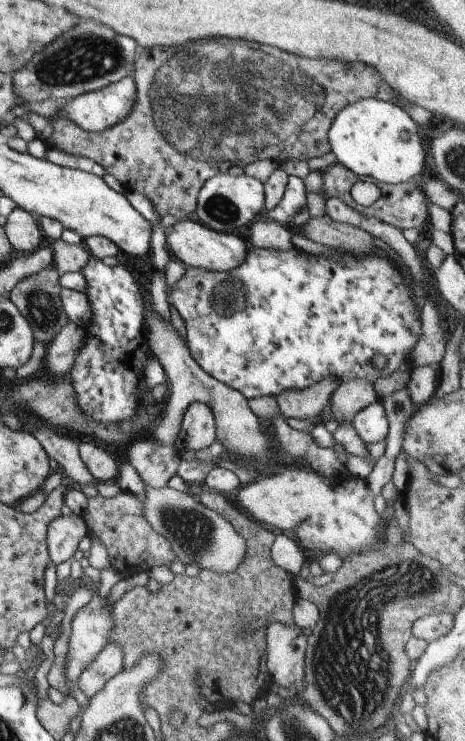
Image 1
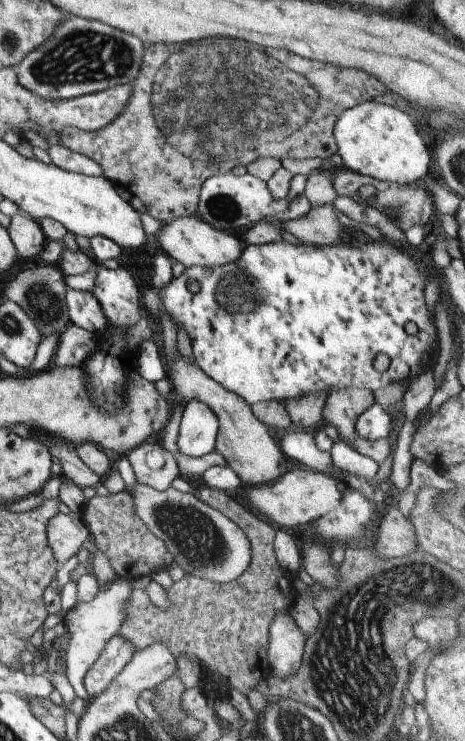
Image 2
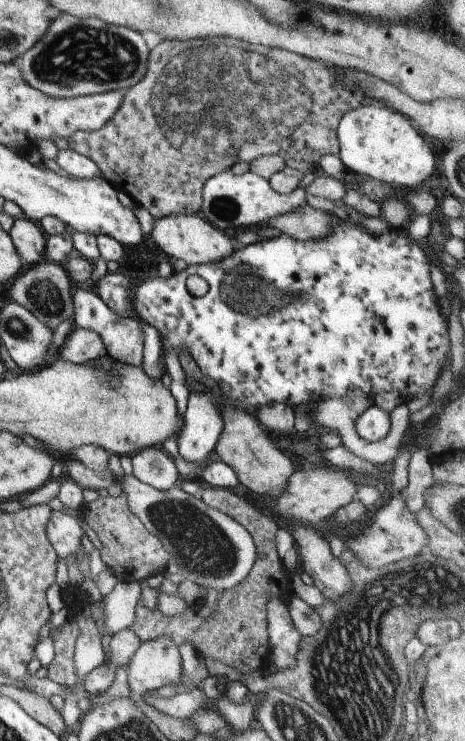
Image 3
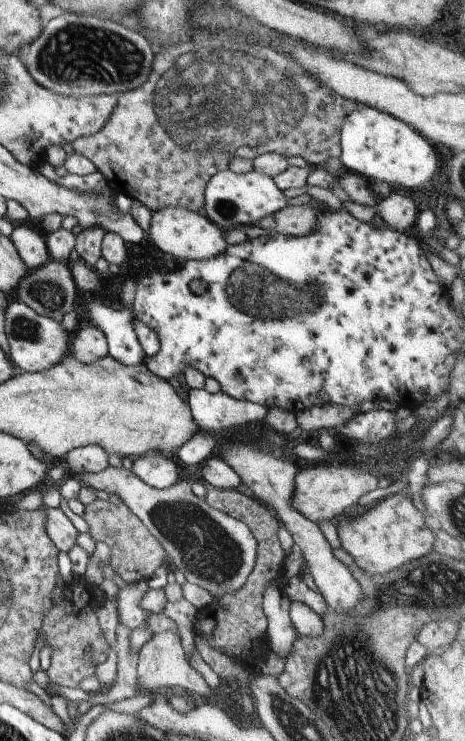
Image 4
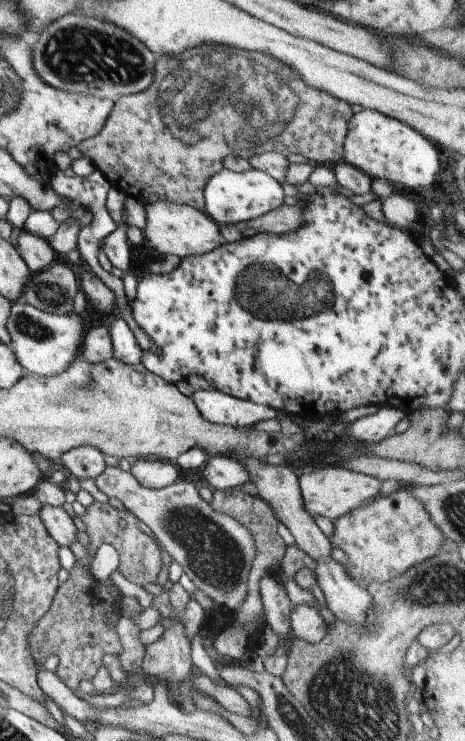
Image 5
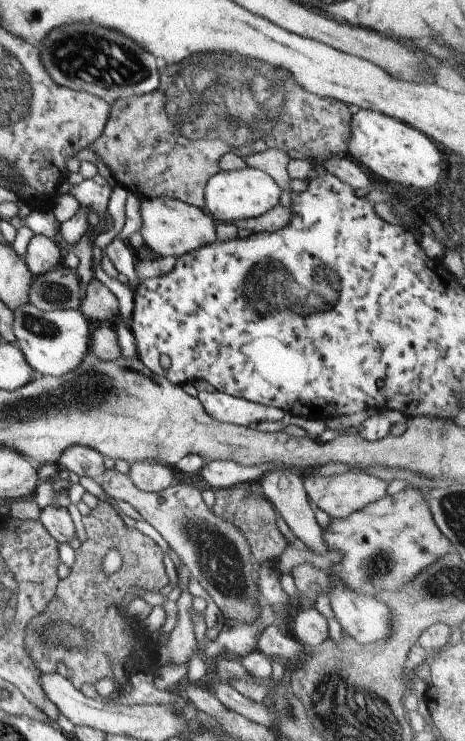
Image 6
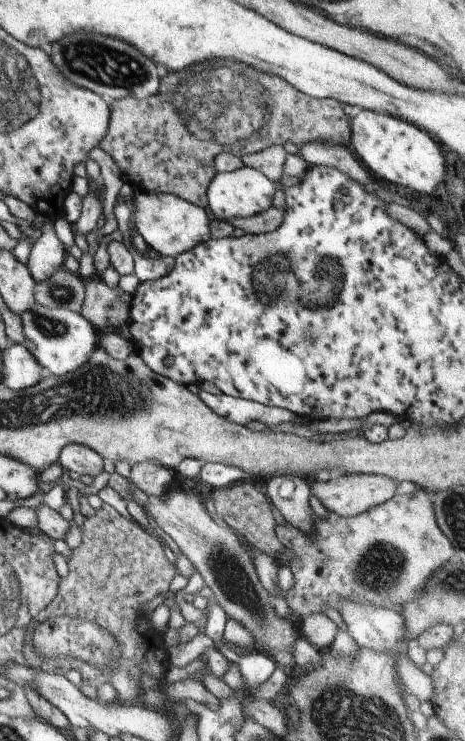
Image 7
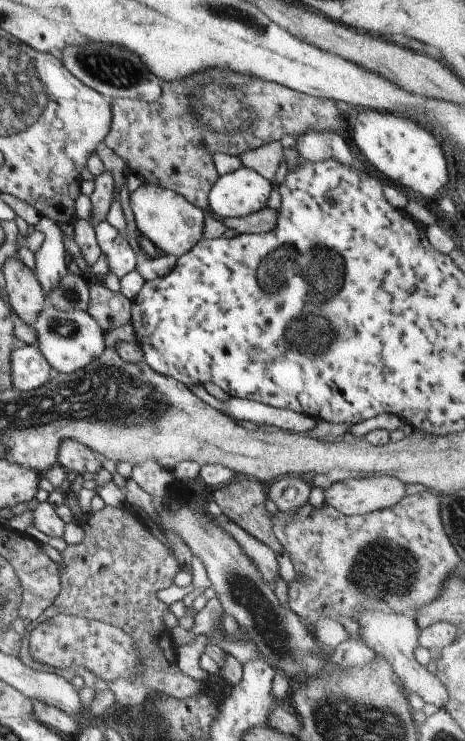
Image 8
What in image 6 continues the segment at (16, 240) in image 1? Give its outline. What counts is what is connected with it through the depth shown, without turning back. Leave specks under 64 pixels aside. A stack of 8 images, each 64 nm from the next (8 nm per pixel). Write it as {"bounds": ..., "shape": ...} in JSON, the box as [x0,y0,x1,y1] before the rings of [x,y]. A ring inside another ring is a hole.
{"bounds":[25,235,64,276],"shape":[[[35,235],[26,248],[25,261],[34,276],[42,276],[62,263],[64,252],[52,238]]]}

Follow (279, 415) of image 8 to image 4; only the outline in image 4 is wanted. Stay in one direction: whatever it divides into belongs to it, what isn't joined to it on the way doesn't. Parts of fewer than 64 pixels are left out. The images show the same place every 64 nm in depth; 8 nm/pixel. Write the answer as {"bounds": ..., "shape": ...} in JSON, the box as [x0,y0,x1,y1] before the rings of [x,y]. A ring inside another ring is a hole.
{"bounds":[177,388,270,466],"shape":[[[204,388],[190,390],[188,406],[190,406],[194,422],[198,424],[198,430],[192,434],[192,438],[188,442],[184,442],[177,450],[178,460],[186,464],[186,466],[199,466],[204,460],[208,459],[210,454],[212,455],[212,450],[219,445],[218,436],[221,433],[266,420],[268,410],[270,410],[268,406],[250,401],[236,400],[222,391],[211,393]]]}

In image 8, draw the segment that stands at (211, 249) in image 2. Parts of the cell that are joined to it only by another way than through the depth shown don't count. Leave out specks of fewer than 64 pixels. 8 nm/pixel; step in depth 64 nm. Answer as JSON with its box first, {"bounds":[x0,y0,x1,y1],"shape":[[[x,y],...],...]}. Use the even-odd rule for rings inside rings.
{"bounds":[129,182,204,256],"shape":[[[145,182],[131,192],[129,202],[139,235],[148,238],[164,254],[182,256],[204,237],[204,211],[170,188]]]}

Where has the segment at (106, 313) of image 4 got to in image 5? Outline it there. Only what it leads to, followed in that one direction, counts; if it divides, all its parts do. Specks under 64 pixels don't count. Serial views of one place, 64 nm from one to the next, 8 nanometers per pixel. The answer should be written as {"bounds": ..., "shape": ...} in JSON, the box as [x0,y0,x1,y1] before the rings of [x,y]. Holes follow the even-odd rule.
{"bounds":[103,225,142,364],"shape":[[[122,225],[104,238],[103,249],[114,267],[126,273],[123,279],[124,291],[130,303],[137,294],[137,280],[130,269],[130,246],[127,240],[127,226]],[[114,313],[114,318],[108,324],[108,332],[114,349],[114,359],[118,359],[126,364],[138,364],[141,362],[142,349],[138,344],[132,330],[128,327],[126,320],[118,313]]]}

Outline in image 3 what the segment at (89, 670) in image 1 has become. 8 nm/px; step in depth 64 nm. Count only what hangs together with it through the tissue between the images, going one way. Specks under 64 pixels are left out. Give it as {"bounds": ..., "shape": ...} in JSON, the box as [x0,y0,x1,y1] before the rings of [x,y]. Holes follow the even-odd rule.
{"bounds":[84,629,142,696],"shape":[[[126,629],[113,634],[110,650],[105,653],[104,664],[100,664],[84,678],[85,693],[89,696],[95,696],[108,692],[116,670],[132,660],[141,644],[142,640],[132,630]]]}

